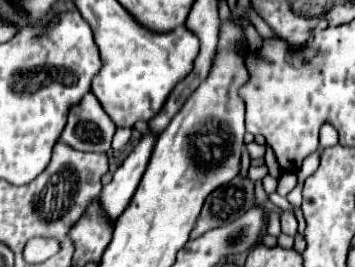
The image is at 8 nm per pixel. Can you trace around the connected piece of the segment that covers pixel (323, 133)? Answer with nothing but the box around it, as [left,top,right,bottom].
[320,125,336,147]

